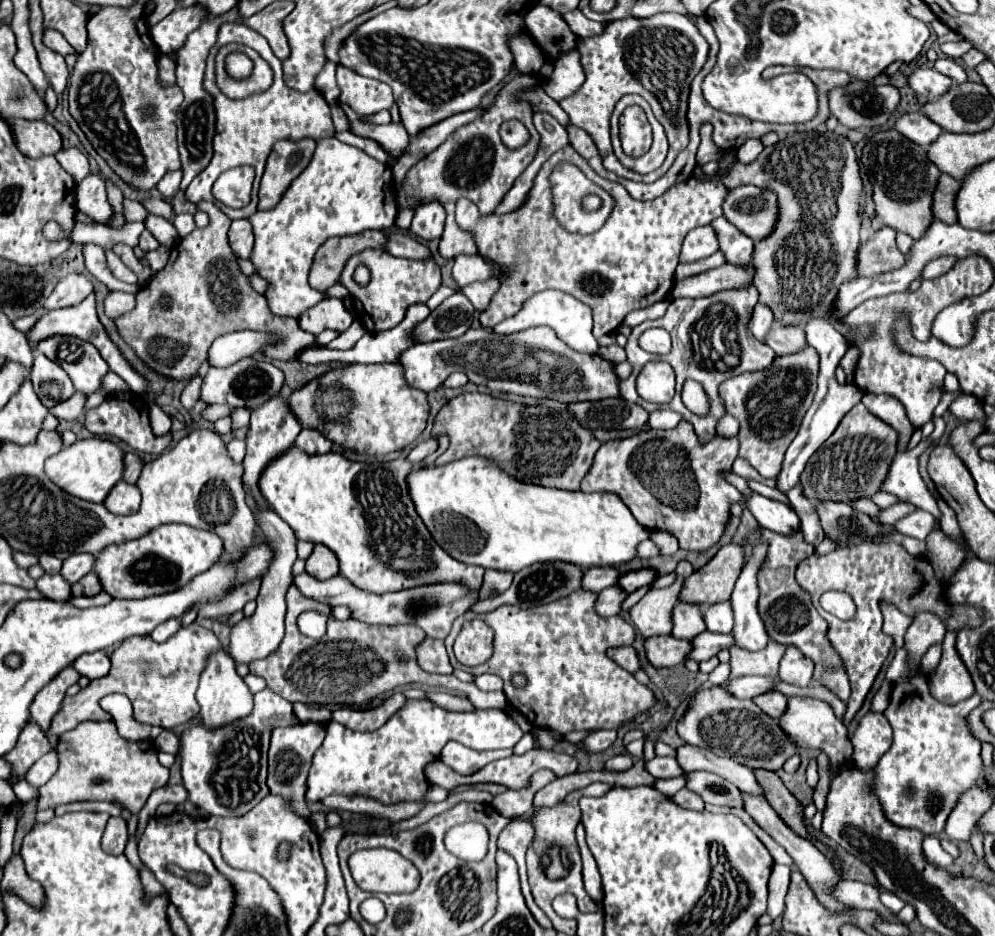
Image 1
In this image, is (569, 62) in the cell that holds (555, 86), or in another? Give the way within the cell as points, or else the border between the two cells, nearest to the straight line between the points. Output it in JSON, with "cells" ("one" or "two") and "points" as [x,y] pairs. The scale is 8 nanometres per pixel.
{"cells":"one","points":[[571,72]]}

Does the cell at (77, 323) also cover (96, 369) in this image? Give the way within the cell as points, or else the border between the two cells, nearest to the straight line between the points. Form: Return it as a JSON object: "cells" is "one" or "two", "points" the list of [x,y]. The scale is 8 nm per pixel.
{"cells":"two","points":[[36,345],[41,340],[47,339],[52,335],[76,336],[93,344],[107,361],[110,369]]}

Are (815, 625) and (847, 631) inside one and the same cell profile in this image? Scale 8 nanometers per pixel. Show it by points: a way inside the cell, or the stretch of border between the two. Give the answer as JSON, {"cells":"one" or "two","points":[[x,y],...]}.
{"cells":"two","points":[[796,575],[797,582],[811,594],[813,606],[828,622],[827,638],[831,641],[832,647],[839,653],[851,686]]}

